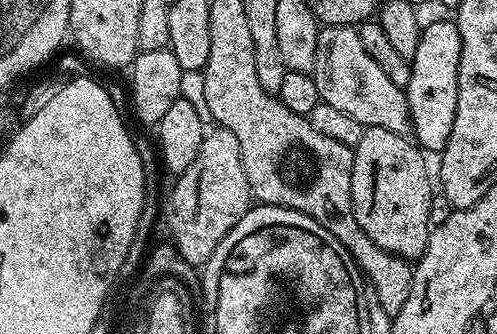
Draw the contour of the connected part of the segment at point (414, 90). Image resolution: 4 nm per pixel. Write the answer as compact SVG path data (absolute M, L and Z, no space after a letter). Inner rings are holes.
M451 18L436 19L420 32L418 50L410 61L412 72L406 88L408 96L408 116L412 119L411 134L415 142L423 150L443 151L450 137L450 129L454 129L454 113L458 105L458 61L462 57L462 37L458 33L455 22Z

